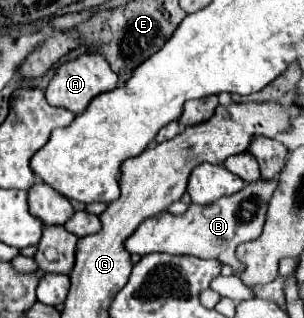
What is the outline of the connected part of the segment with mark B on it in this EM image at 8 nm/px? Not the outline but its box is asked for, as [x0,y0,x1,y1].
[125,179,279,269]

